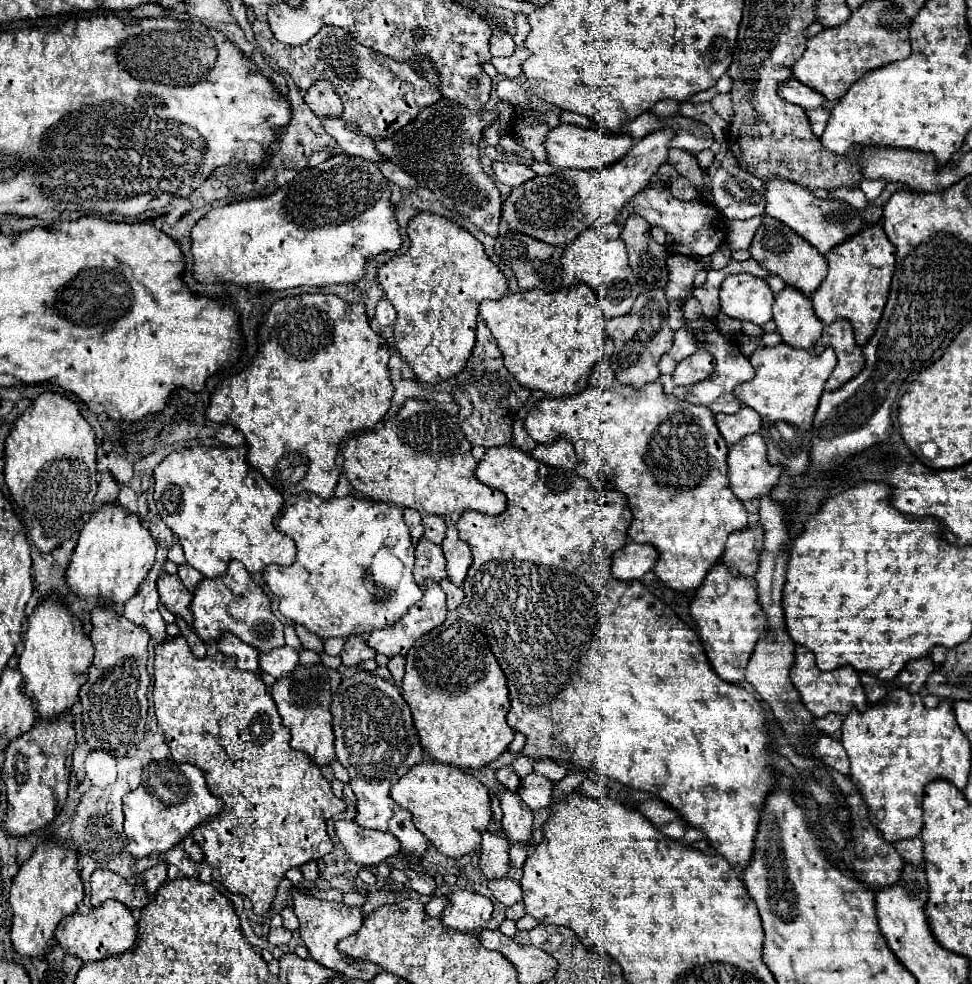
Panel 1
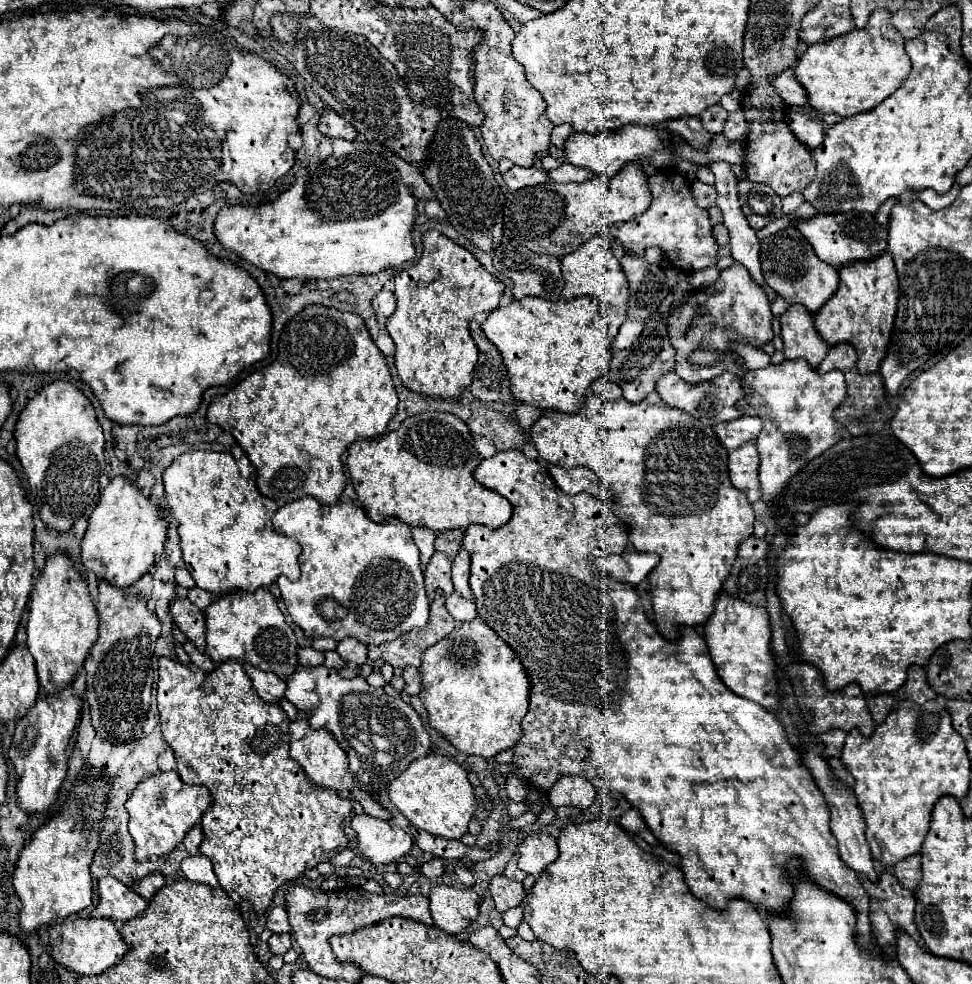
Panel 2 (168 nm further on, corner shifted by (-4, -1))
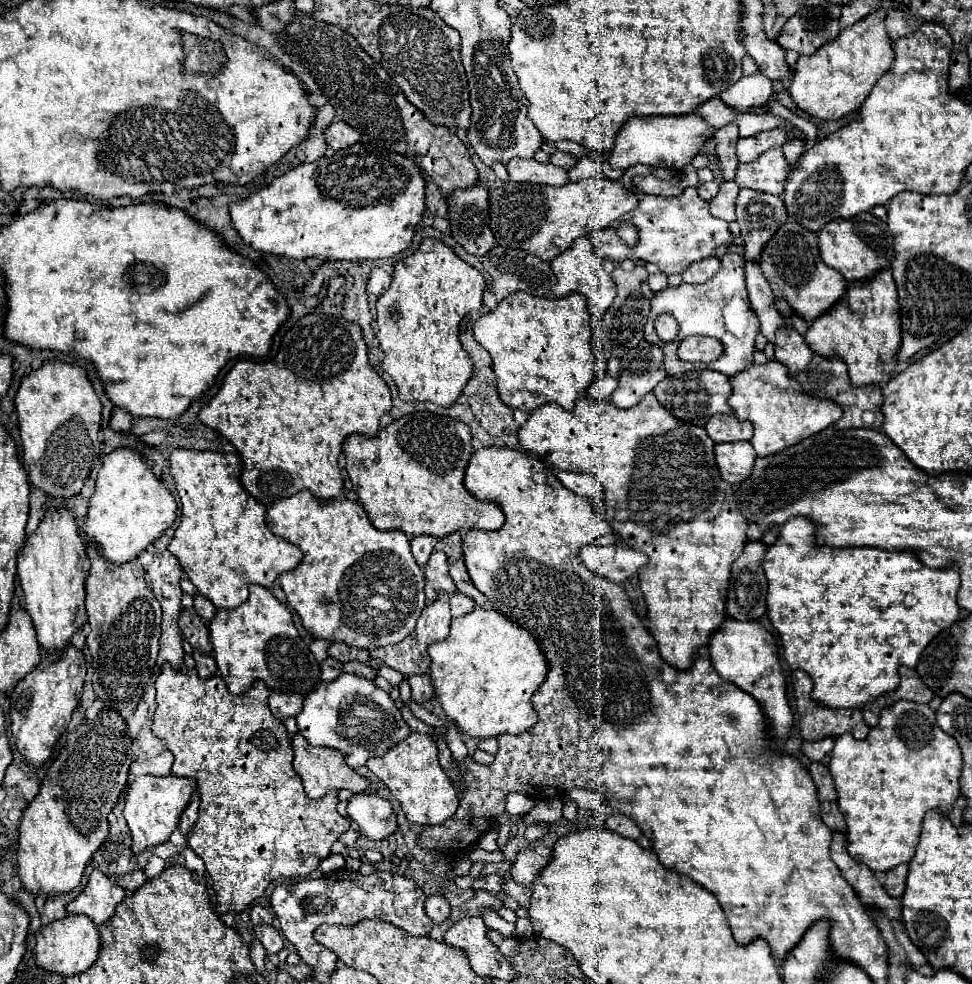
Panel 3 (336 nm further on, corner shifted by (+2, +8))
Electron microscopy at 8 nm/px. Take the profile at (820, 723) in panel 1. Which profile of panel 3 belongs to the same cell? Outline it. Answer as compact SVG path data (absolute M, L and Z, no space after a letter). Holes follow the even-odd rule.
M826 737L826 739L816 741L816 743L804 743L804 745L802 745L802 753L804 753L810 761L818 761L818 763L828 765L826 759L830 757L832 747L834 747L834 739L832 739L832 737Z

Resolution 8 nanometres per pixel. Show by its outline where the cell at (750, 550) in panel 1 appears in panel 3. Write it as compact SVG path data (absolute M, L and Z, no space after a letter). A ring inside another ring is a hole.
M748 541L744 553L732 565L732 581L728 589L726 609L738 621L758 621L766 613L766 577L762 571L766 545Z

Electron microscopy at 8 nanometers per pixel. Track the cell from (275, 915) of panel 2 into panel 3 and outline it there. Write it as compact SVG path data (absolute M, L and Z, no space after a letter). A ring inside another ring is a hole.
M254 905L250 911L250 921L252 921L252 925L272 925L272 915L266 907Z

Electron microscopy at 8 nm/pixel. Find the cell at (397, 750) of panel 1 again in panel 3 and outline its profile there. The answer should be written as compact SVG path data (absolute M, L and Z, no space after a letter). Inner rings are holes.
M342 673L332 683L320 683L306 697L304 709L296 721L300 733L314 747L330 747L340 751L352 769L364 767L370 757L384 755L410 733L410 727L404 723L402 713L390 695L376 687L372 681L352 673Z

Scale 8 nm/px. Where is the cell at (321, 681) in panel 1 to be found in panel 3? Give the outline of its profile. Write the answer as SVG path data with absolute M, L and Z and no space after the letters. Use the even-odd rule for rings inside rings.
M300 733L292 737L292 745L294 745L294 769L296 773L302 777L304 783L304 791L310 799L320 799L330 791L338 791L338 789L350 789L354 793L362 793L370 787L370 783L360 777L354 769L350 769L344 763L342 753L338 753L336 749L324 749L324 747L314 747L310 745Z

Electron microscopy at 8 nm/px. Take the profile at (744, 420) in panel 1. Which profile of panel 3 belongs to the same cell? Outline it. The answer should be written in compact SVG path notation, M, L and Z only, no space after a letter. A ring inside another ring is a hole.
M714 415L708 419L704 429L714 443L750 441L752 437L752 425L748 421L738 421L734 415Z

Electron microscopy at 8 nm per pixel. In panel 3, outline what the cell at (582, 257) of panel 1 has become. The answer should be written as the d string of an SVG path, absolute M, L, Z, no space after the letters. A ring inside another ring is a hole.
M580 237L578 241L574 241L574 245L570 245L570 249L566 249L558 257L554 257L550 265L552 265L552 271L556 275L556 285L552 287L552 293L556 297L564 297L568 293L580 293L586 299L588 309L608 311L608 307L612 305L612 301L616 297L614 281L604 271L604 267L600 263L600 259L596 257L596 253L594 253L592 243L590 243L588 237Z

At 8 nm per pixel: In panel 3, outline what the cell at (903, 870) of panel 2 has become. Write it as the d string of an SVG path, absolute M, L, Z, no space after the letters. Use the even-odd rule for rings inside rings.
M898 865L886 873L884 887L890 893L890 897L902 897L906 887L906 873L908 873L908 865Z

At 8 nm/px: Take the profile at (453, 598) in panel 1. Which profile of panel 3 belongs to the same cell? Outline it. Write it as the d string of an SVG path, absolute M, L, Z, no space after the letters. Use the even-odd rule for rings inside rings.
M454 593L450 597L450 607L452 607L452 617L460 617L460 615L466 615L474 609L474 601L462 593Z

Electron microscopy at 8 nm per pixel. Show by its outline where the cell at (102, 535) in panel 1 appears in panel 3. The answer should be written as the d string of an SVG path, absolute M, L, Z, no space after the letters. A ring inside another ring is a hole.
M120 447L102 459L84 531L108 561L120 565L136 559L140 551L154 543L174 523L176 509L172 493L146 465L142 455L130 447Z

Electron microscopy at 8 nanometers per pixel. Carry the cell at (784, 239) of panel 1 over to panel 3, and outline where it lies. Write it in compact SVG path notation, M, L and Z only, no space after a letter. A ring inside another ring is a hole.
M794 221L784 223L768 241L760 259L760 269L768 279L774 295L784 299L792 311L808 323L830 311L832 305L836 305L848 291L848 281L822 261L818 251L818 237Z

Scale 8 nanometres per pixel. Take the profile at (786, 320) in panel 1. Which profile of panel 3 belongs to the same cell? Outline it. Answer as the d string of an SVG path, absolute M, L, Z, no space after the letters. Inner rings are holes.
M782 327L776 331L776 339L774 339L774 359L778 359L778 363L786 365L788 373L794 377L796 373L800 373L812 359L812 351L806 345L804 337L798 335L796 329L790 327Z

